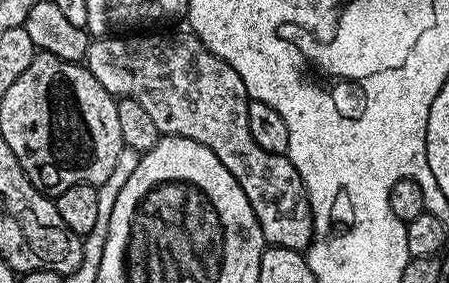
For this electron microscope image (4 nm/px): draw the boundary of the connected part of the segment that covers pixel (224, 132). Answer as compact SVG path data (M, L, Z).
M147 31L142 35L112 35L94 38L87 46L85 67L91 72L93 79L97 79L97 83L101 83L101 87L105 87L105 91L109 91L112 97L116 99L131 97L137 103L141 103L141 107L145 107L145 111L153 119L153 123L157 123L160 134L193 139L197 143L209 147L209 151L213 151L213 155L217 155L217 159L221 159L221 163L225 163L225 167L233 175L233 179L237 179L241 191L245 191L245 199L249 199L249 203L253 207L253 215L257 215L257 223L263 232L263 240L268 246L276 245L277 247L289 247L300 251L306 250L315 235L315 228L313 227L311 204L307 198L305 183L301 179L301 175L297 175L297 167L293 167L293 163L287 156L281 153L270 153L265 151L265 147L257 147L257 143L253 143L253 135L249 131L249 115L247 114L249 98L245 83L241 83L241 75L237 75L237 71L233 71L233 67L229 67L229 63L225 63L217 55L210 53L205 47L205 43L201 43L201 39L197 39L194 33L190 31L184 31L184 33L163 32L167 31Z

